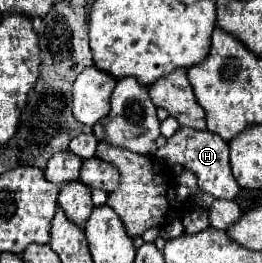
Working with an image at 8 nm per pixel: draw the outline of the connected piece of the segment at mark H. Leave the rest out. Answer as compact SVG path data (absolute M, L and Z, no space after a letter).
M180 127L164 147L156 151L156 157L166 165L184 165L198 177L198 187L216 199L234 199L238 193L238 183L234 183L234 175L230 171L230 159L228 159L228 143L210 131L198 131Z

